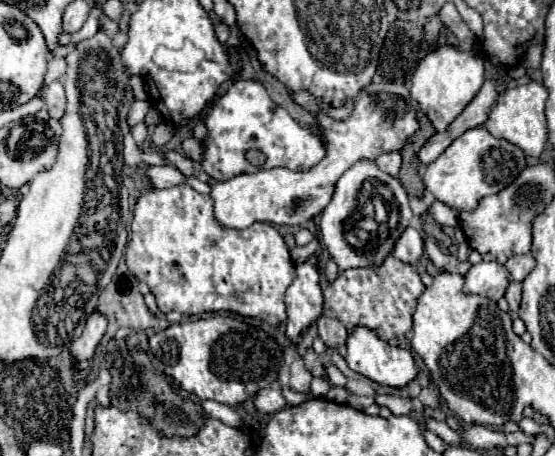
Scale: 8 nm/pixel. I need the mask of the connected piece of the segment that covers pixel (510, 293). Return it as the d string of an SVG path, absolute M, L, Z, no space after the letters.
M512 281L504 297L508 299L510 311L512 311L512 313L516 313L516 311L518 311L518 307L520 307L520 299L522 299L522 283L520 283L520 281Z

